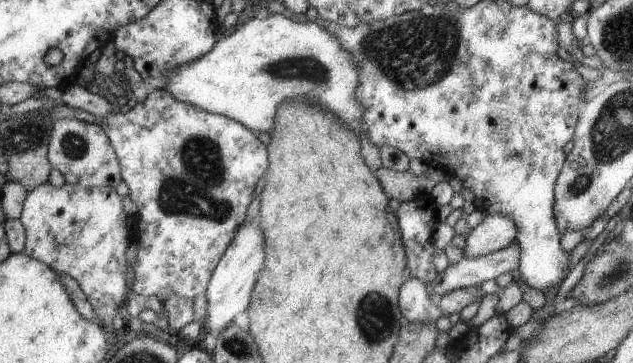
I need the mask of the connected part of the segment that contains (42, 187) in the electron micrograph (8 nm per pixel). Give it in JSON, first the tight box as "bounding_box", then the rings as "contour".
{"bounding_box":[19,182,127,325],"contour":[[[48,182],[37,185],[25,195],[19,221],[25,230],[25,243],[22,252],[27,257],[44,262],[57,274],[64,274],[74,279],[87,302],[91,305],[97,317],[101,317],[101,324],[109,325],[113,315],[121,311],[125,305],[127,295],[127,227],[125,227],[125,213],[121,209],[121,197],[114,188],[93,187],[81,189],[81,186],[64,183],[61,187],[53,187]]]}

